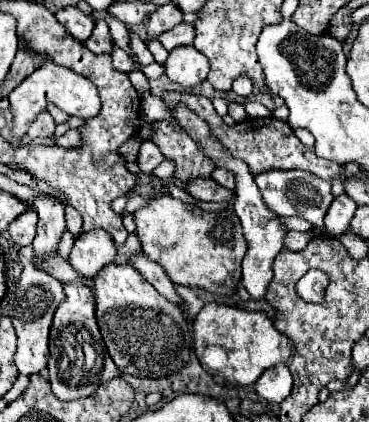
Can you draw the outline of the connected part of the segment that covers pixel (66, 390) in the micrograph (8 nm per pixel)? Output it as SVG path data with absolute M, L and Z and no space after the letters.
M65 282L63 284L65 298L61 306L57 306L53 324L51 324L51 340L49 340L49 382L53 394L61 400L75 400L91 396L103 382L117 378L121 372L115 362L109 358L105 350L103 338L99 334L99 326L95 320L95 302L93 292L83 282Z

